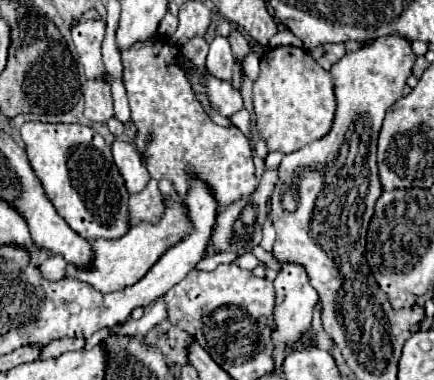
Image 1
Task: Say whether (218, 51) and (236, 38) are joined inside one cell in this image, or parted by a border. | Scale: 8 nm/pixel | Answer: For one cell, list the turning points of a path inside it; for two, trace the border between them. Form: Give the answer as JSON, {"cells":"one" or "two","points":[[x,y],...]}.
{"cells":"two","points":[[228,37],[228,41],[231,45],[232,53],[234,59],[236,60],[236,63]]}

